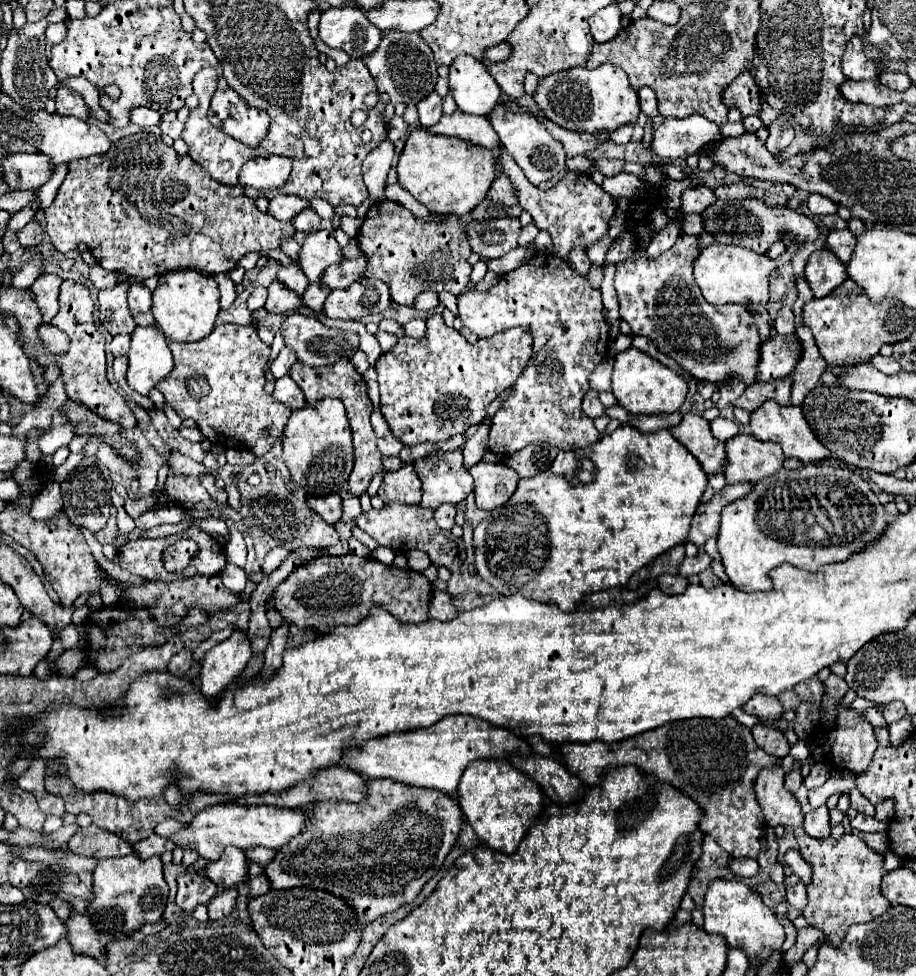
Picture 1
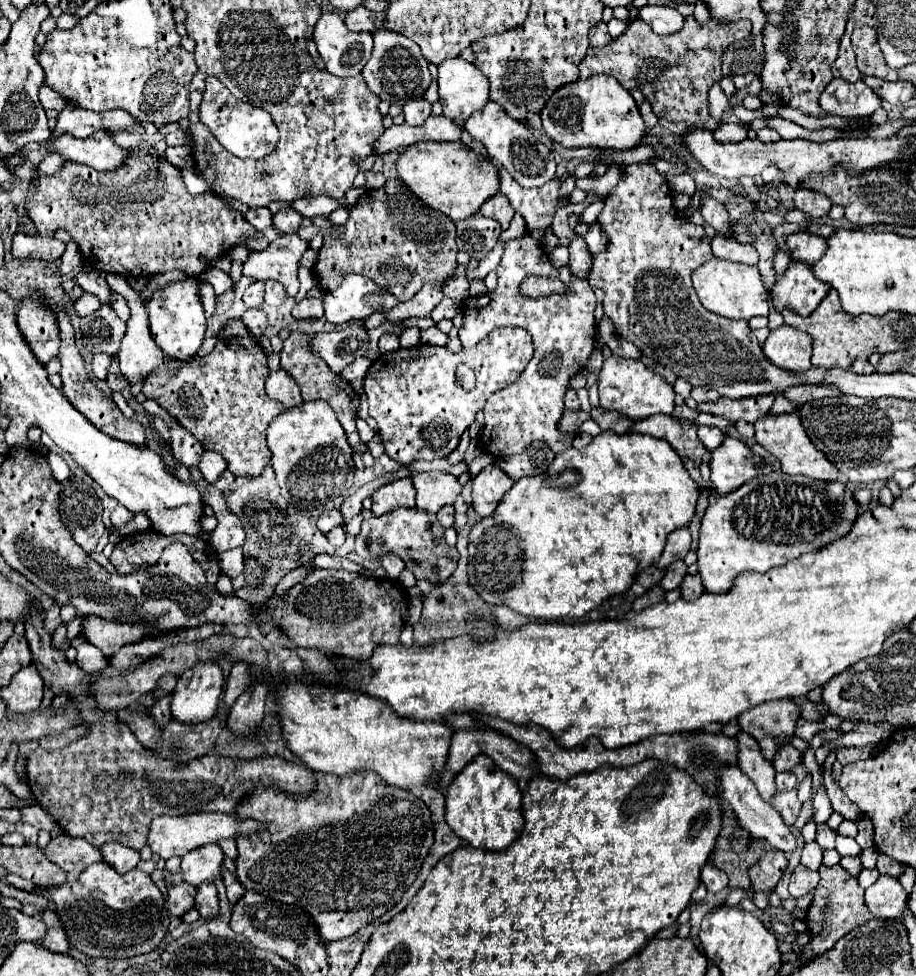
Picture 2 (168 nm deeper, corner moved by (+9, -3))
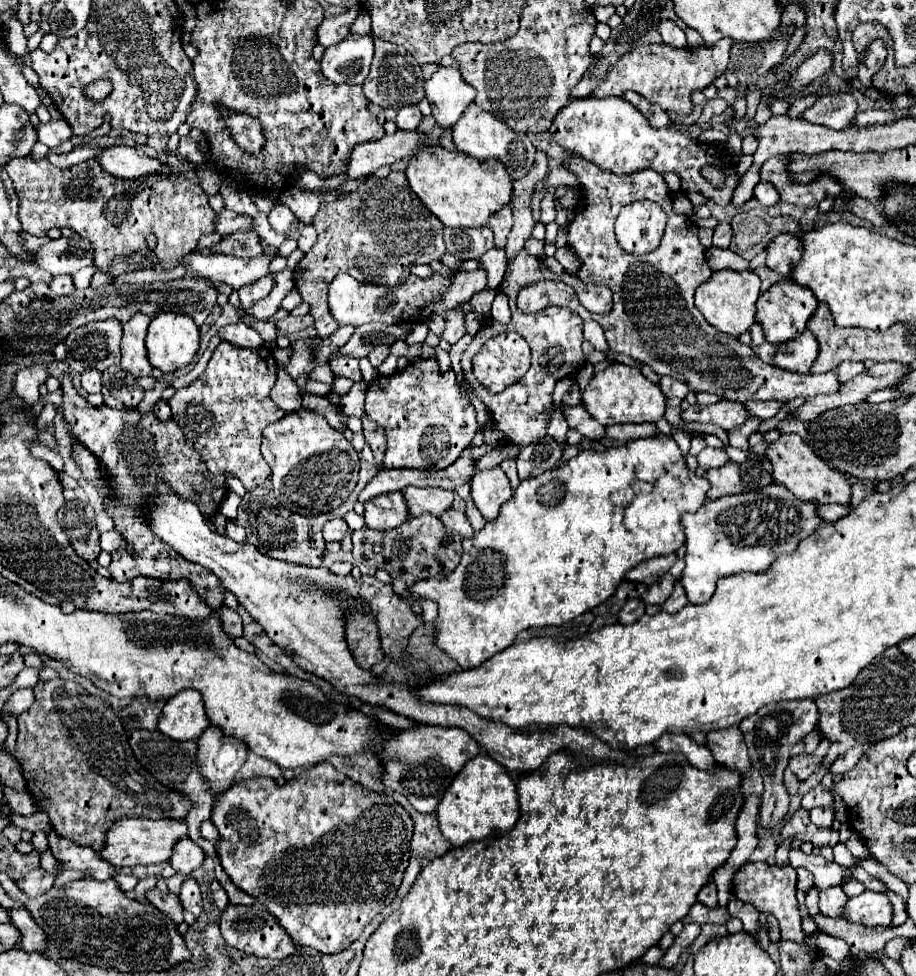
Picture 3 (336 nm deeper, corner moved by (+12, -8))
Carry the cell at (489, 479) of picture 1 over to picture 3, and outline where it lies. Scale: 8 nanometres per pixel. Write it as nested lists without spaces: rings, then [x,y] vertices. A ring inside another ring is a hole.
[[[502,468],[476,472],[472,478],[472,500],[484,520],[494,520],[500,506],[512,496],[512,486]]]

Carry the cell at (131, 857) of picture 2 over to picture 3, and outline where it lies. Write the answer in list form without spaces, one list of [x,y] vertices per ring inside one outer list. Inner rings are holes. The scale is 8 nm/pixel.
[[[54,832],[48,834],[48,844],[54,858],[64,860],[64,868],[68,870],[80,870],[96,880],[108,880],[118,872],[116,866],[112,868],[112,864],[100,856],[100,852],[94,852],[92,848],[80,848],[78,844],[72,844],[72,840],[64,840]]]

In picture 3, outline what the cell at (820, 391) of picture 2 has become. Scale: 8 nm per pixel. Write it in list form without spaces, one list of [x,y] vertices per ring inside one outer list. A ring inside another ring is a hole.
[[[766,400],[766,402],[756,402],[756,404],[746,404],[750,416],[758,416],[762,420],[776,416],[782,410],[784,402],[776,402],[776,400]]]

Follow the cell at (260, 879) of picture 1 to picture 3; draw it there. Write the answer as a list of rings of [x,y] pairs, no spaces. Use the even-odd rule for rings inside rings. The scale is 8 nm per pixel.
[[[214,880],[210,888],[212,888],[212,898],[214,898],[214,902],[216,902],[216,906],[218,906],[220,910],[224,910],[224,908],[228,906],[228,896],[226,896],[226,892],[224,892],[224,888],[220,886],[220,882],[218,882],[218,880]]]

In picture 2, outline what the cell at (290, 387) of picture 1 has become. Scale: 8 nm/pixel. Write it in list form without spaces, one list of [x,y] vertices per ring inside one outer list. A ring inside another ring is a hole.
[[[279,369],[275,373],[269,375],[267,379],[267,395],[275,401],[281,401],[287,409],[289,407],[295,407],[299,405],[303,399],[301,399],[301,391],[299,391],[299,385],[295,383],[295,379],[291,379],[291,375],[287,375],[287,371]]]

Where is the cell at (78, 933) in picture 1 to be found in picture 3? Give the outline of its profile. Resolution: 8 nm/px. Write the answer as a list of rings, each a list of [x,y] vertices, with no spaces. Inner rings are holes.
[[[26,908],[10,910],[10,918],[16,924],[16,928],[22,932],[20,948],[26,952],[44,952],[48,948],[46,932],[32,920],[30,912]]]

